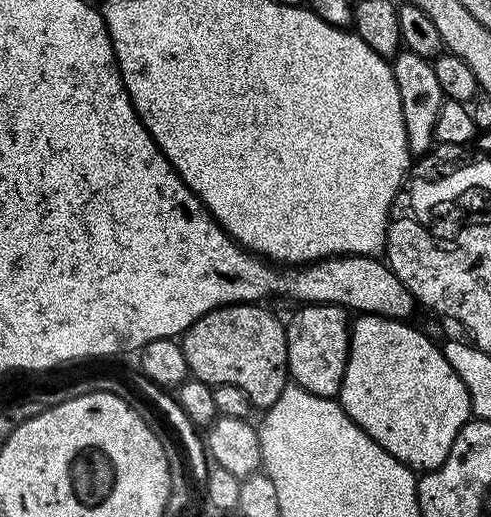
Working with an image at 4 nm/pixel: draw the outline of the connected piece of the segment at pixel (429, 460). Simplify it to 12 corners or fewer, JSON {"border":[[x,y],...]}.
{"border":[[362,313],[339,404],[414,471],[471,420],[442,346]]}

